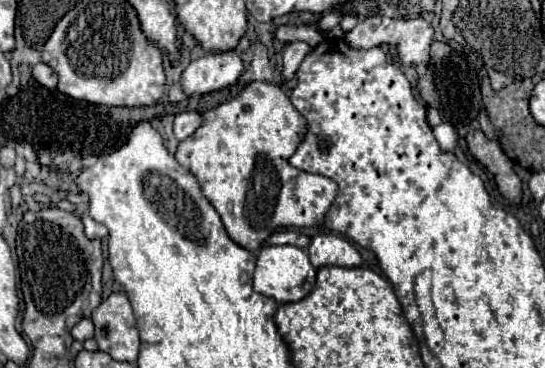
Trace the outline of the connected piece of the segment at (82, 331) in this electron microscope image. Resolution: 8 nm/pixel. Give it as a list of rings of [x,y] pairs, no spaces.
[[[82,318],[74,328],[72,328],[72,338],[78,340],[78,342],[84,342],[88,338],[94,336],[94,326],[92,326],[92,320],[90,318]]]

